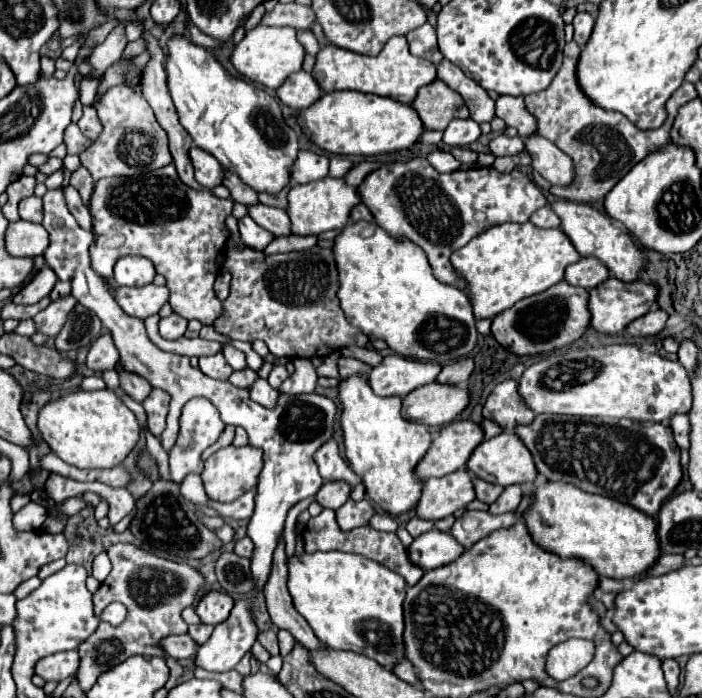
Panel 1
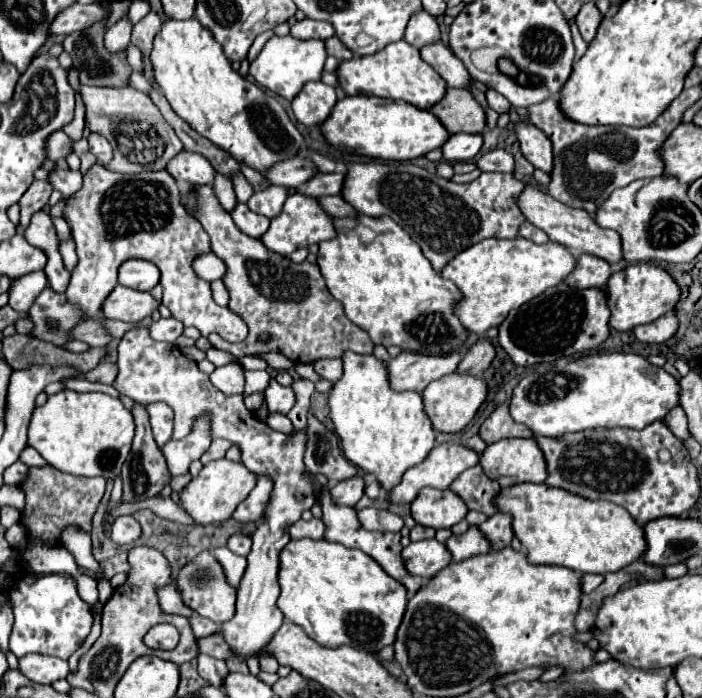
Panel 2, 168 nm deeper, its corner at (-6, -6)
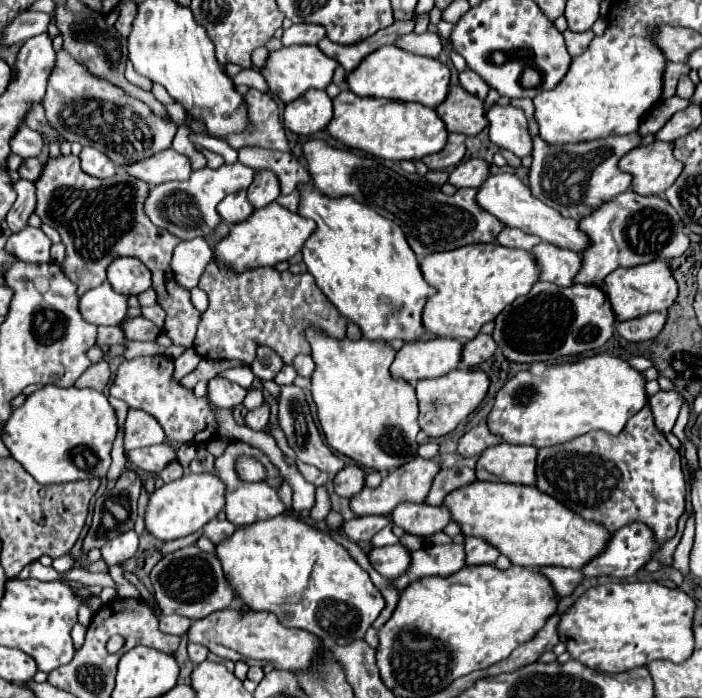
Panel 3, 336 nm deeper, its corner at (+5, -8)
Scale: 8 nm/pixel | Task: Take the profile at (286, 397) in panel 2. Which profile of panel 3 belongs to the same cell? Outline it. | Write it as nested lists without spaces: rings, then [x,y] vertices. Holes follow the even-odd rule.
[[[265,402],[265,406],[247,412],[247,416],[245,416],[245,426],[251,428],[251,430],[261,432],[261,430],[267,426],[267,420],[269,420],[269,404]]]

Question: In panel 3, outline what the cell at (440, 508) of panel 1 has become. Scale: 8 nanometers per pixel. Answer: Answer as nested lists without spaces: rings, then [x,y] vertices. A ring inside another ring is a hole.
[[[401,502],[393,514],[391,520],[395,526],[403,528],[407,534],[415,536],[431,536],[435,532],[441,532],[449,522],[449,510],[443,506],[429,506],[425,502],[413,504],[413,502]]]

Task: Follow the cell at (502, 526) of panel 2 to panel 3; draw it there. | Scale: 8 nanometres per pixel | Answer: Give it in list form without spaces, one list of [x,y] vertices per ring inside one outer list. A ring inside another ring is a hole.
[[[465,536],[465,554],[467,554],[465,556],[467,566],[495,564],[495,560],[499,558],[497,548],[493,548],[485,540],[479,540],[479,538],[473,538],[473,536]]]

